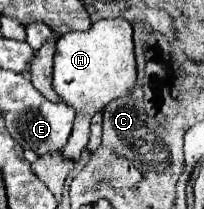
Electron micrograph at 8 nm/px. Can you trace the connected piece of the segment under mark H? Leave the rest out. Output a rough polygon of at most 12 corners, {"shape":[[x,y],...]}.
{"shape":[[125,18],[59,36],[53,90],[77,112],[63,160],[135,84]]}

